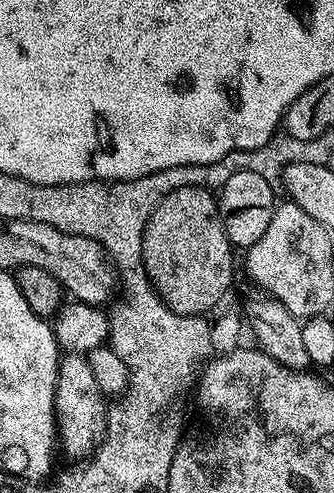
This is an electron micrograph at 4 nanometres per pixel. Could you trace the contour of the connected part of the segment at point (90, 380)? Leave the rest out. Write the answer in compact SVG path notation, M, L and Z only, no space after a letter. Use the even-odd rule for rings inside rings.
M62 353L58 359L54 419L58 426L60 449L70 457L89 458L107 434L108 399L100 391L96 375L92 375L90 358L84 353Z

